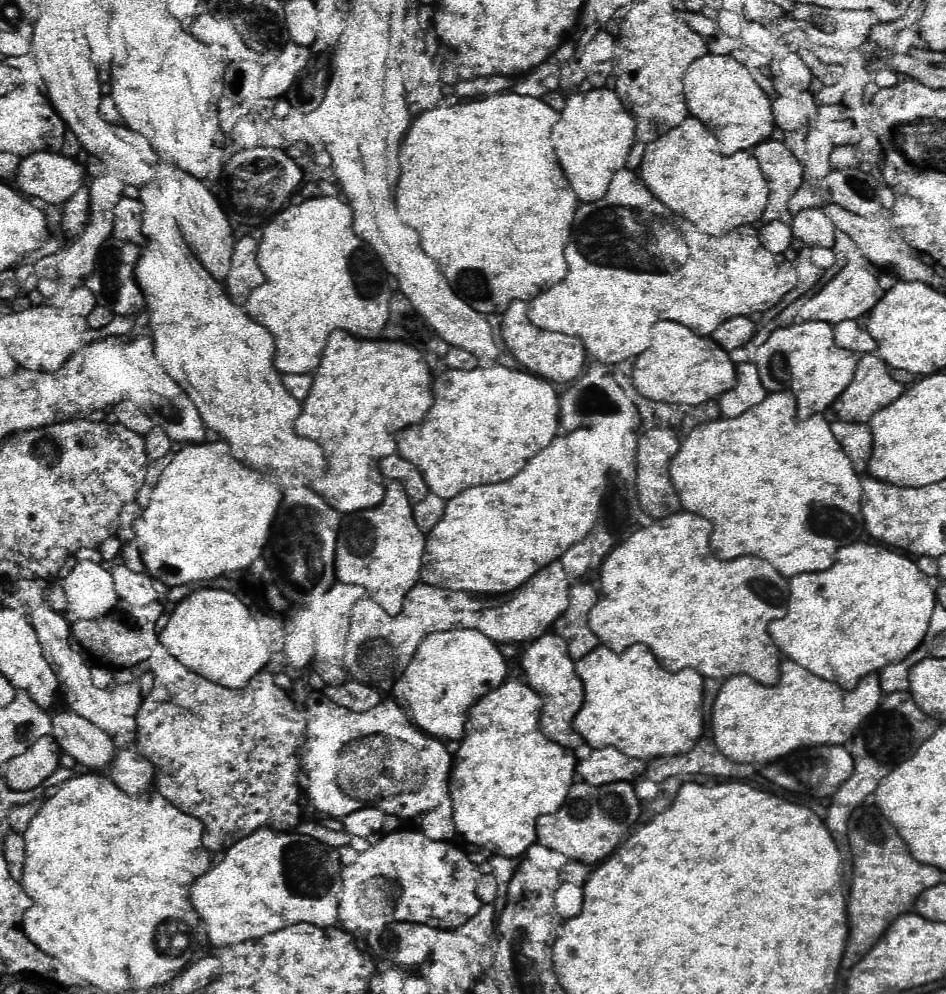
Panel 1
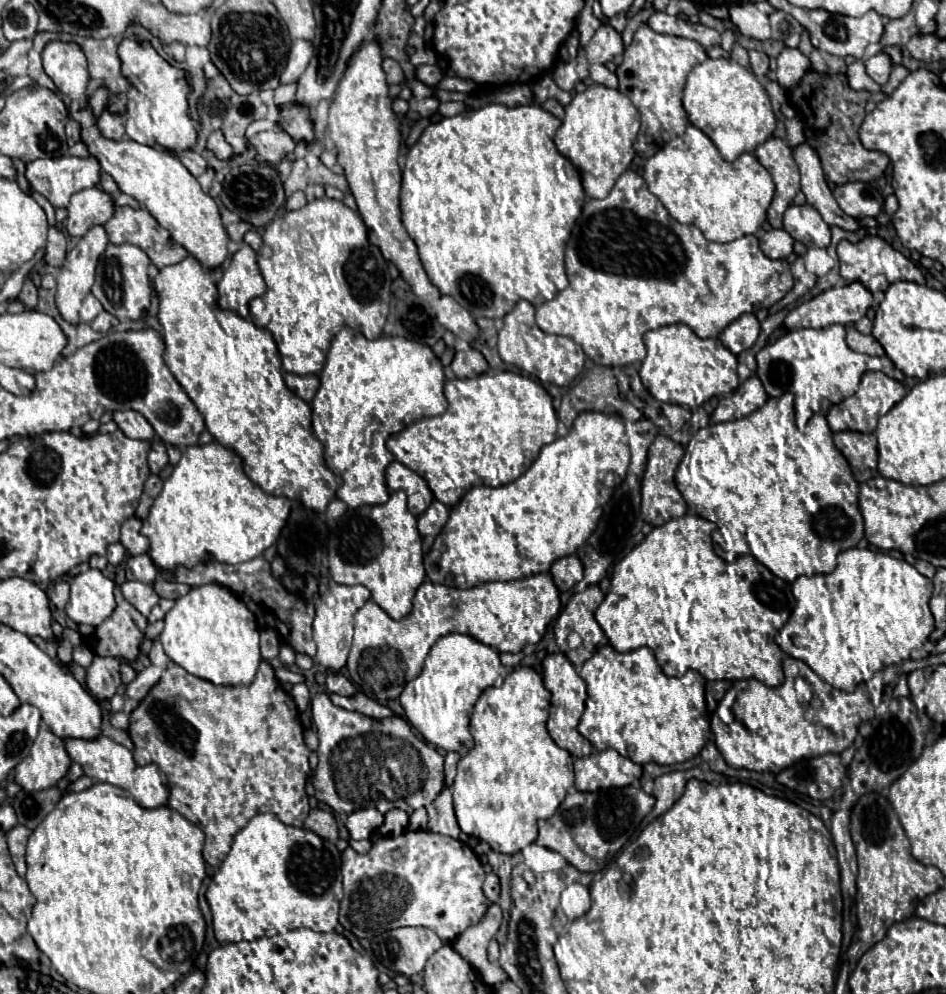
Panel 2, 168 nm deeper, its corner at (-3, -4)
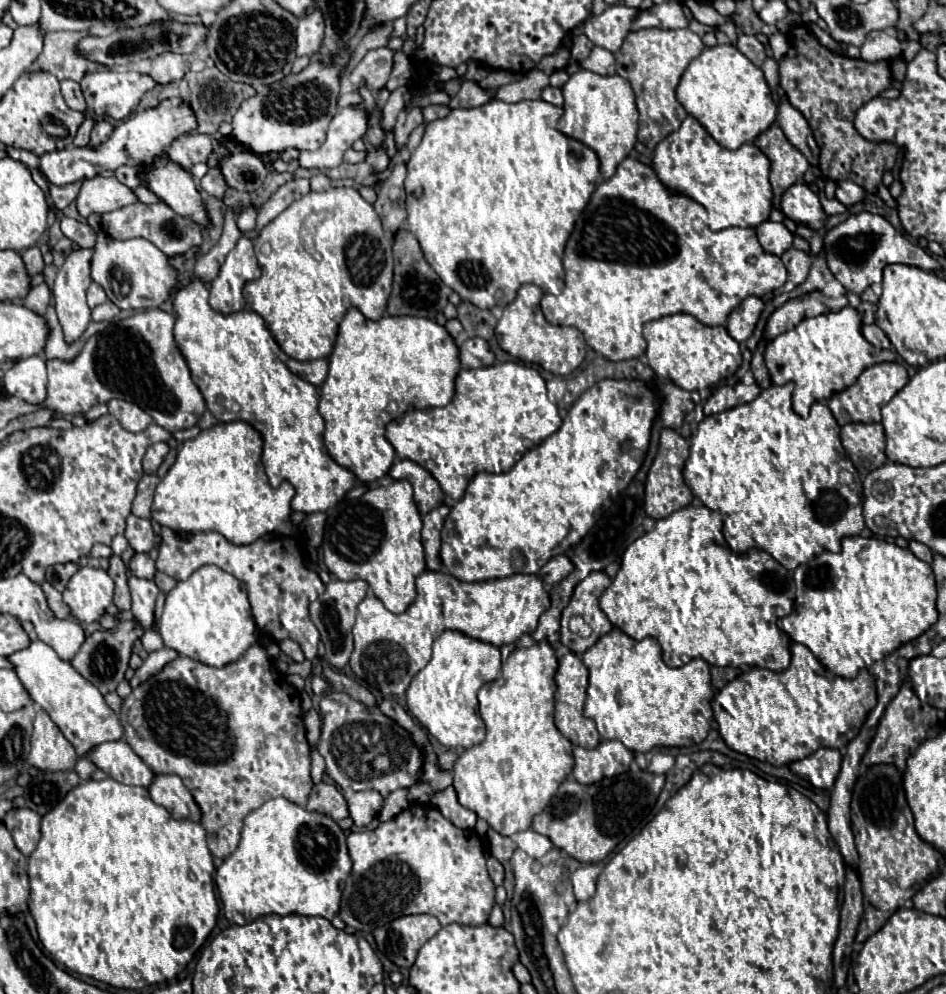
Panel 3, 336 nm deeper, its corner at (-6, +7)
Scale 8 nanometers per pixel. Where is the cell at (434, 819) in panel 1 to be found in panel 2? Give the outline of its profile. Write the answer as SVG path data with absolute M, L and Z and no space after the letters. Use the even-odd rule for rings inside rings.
M445 787L437 795L437 799L431 805L427 805L427 813L429 813L429 827L427 827L429 831L459 839L461 829L459 829L457 819L455 819L453 801L451 801L451 789L449 787Z

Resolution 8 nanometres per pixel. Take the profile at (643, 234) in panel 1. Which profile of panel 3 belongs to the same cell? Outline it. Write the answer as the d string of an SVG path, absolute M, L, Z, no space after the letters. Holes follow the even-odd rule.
M626 158L622 160L622 164L618 166L616 174L610 178L610 180L604 180L598 184L598 188L594 190L594 194L590 196L590 202L586 204L582 216L578 218L576 222L576 228L574 232L570 234L570 240L566 244L566 252L564 252L564 270L566 270L566 286L562 290L562 294L554 296L554 294L544 294L540 306L542 306L542 312L546 316L546 320L550 324L562 324L562 326L574 326L578 328L584 338L586 338L586 344L596 350L598 354L602 354L604 358L608 360L630 360L630 358L638 358L646 352L646 340L642 338L642 326L650 320L658 320L662 316L670 316L670 314L678 314L678 312L686 312L690 316L694 316L698 322L706 324L706 326L722 326L728 318L728 314L748 296L758 296L762 298L766 292L772 292L776 288L780 288L784 282L786 282L786 266L784 262L780 260L780 256L774 256L770 252L766 252L760 244L758 244L758 238L756 238L756 232L752 228L726 228L726 230L720 230L720 232L712 232L706 224L698 226L698 215L704 215L705 209L702 205L696 204L694 200L690 200L688 196L682 196L682 194L674 194L670 192L656 176L656 172L634 160L634 158Z

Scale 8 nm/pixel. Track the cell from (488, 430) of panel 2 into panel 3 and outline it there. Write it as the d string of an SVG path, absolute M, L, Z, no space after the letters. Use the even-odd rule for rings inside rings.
M504 362L476 370L460 370L456 376L456 394L450 406L410 410L386 426L386 438L394 446L398 458L408 458L424 466L440 482L446 496L460 500L472 474L508 472L528 450L554 434L560 426L562 418L558 406L548 400L546 382L540 372L518 362Z

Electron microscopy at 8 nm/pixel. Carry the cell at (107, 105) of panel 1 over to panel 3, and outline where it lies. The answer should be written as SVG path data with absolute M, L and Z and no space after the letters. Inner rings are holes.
M106 120L96 122L96 126L94 126L94 130L92 130L90 146L98 146L98 144L102 144L102 140L108 140L112 132L114 132L114 126L112 126L110 122L106 122Z

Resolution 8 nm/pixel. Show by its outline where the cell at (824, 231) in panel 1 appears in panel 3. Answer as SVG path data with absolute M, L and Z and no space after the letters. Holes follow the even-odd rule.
M804 184L790 186L782 196L782 212L796 224L804 224L812 230L822 230L826 224L826 212L818 196Z

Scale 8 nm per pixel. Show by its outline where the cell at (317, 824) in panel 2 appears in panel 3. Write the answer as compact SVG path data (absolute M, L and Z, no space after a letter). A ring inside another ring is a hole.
M324 782L314 786L310 800L306 804L306 810L326 814L336 822L348 818L348 808L346 808L344 796L338 792L338 788L334 784L324 784Z

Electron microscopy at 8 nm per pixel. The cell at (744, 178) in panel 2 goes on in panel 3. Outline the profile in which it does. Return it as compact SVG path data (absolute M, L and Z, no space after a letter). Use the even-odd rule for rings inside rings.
M688 116L676 132L666 136L654 148L652 166L668 190L688 196L706 208L708 226L714 232L732 226L756 228L770 216L772 188L770 160L766 154L752 142L738 150L722 148L692 116Z

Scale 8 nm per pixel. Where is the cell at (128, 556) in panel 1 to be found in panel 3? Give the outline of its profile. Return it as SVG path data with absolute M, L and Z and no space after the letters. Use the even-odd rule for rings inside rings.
M134 554L132 560L130 560L130 572L134 576L142 576L142 578L152 580L154 574L156 574L154 560L148 554Z

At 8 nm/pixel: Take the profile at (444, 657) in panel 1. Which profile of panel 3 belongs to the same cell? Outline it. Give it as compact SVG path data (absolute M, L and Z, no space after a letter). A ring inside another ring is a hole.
M444 630L434 640L432 660L422 668L406 690L408 710L428 728L428 732L448 748L470 748L484 740L484 722L478 714L476 694L484 682L500 676L500 648L458 630Z

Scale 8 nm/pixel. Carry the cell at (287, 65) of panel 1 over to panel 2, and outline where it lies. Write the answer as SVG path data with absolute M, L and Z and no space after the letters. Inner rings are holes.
M305 39L293 41L291 51L289 51L287 67L285 67L283 75L281 75L281 83L297 81L301 77L301 73L307 69L311 57L313 57L313 43L311 41L305 41Z

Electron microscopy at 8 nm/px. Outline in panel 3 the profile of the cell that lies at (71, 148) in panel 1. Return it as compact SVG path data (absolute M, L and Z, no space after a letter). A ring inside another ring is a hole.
M62 80L60 86L62 86L62 94L64 94L66 104L76 112L86 112L86 100L80 90L80 84L72 82L72 80Z

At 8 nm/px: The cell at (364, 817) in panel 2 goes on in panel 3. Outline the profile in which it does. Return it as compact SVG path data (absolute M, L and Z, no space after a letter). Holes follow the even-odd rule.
M366 790L366 792L354 792L348 798L348 810L350 810L350 818L354 820L354 824L358 828L368 826L380 812L382 808L382 796L374 790Z

